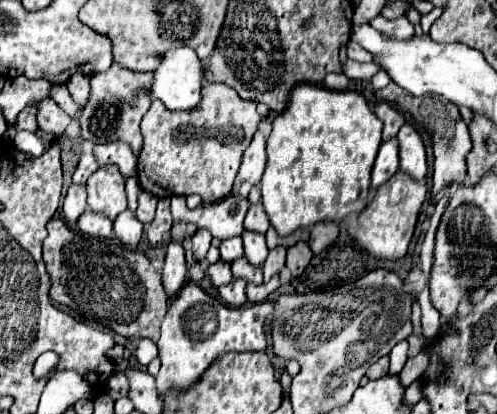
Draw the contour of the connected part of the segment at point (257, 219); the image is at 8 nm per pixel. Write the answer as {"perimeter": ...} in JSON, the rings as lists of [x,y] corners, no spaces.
{"perimeter":[[[258,202],[258,204],[250,206],[250,210],[248,210],[246,218],[244,218],[244,228],[252,230],[252,232],[260,232],[260,234],[266,234],[268,226],[270,226],[270,220],[268,220],[268,216],[266,216],[266,212],[264,212],[262,204]]]}

